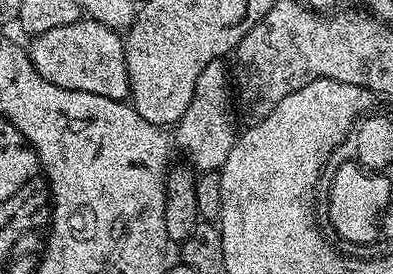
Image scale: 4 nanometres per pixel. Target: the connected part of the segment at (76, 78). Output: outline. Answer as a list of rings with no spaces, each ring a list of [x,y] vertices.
[[[79,18],[71,25],[59,25],[59,29],[51,29],[42,35],[32,36],[30,43],[33,44],[28,44],[27,47],[29,59],[35,65],[39,77],[47,77],[51,85],[59,85],[59,89],[79,89],[83,93],[99,93],[99,97],[111,97],[122,101],[129,99],[124,38],[116,30],[101,23],[100,19]]]

